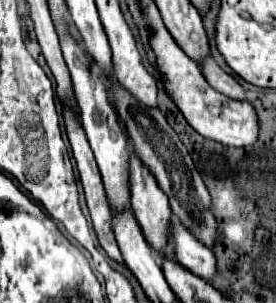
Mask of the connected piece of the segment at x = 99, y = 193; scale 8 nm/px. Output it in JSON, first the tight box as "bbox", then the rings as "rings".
{"bbox":[64,110,124,264],"rings":[[[64,110],[64,120],[66,120],[66,132],[68,132],[68,140],[72,144],[72,152],[74,152],[74,158],[76,158],[76,164],[78,164],[78,172],[80,172],[80,182],[82,182],[82,188],[84,188],[84,196],[86,196],[86,204],[88,204],[88,210],[90,210],[90,218],[92,218],[92,226],[94,226],[94,232],[98,236],[98,242],[100,246],[104,248],[104,252],[118,264],[124,264],[122,260],[122,254],[120,254],[120,248],[118,248],[118,242],[114,238],[114,230],[112,230],[112,216],[110,216],[110,206],[108,206],[108,198],[106,198],[106,192],[104,192],[104,186],[102,186],[102,178],[100,178],[100,172],[98,172],[98,166],[96,166],[96,160],[94,160],[94,154],[92,154],[92,148],[88,146],[88,140],[86,140],[86,134],[84,130],[76,130],[76,126],[72,126],[72,118],[68,118],[68,110]]]}

